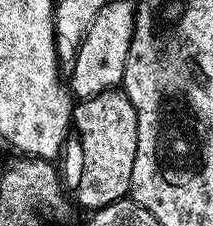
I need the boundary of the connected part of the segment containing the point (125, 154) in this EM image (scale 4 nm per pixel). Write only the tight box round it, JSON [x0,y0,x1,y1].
[70,90,138,210]

